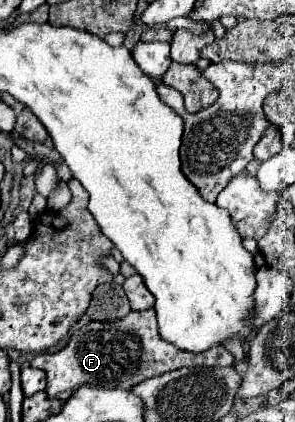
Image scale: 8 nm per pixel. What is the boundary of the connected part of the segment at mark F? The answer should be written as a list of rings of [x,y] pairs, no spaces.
[[[131,311],[125,319],[115,321],[115,323],[89,323],[85,329],[75,331],[71,335],[71,341],[65,349],[59,353],[39,353],[31,365],[45,371],[47,375],[47,387],[45,393],[51,399],[65,401],[71,397],[73,391],[81,385],[91,385],[91,387],[121,387],[121,389],[131,389],[133,385],[141,383],[143,379],[163,375],[173,369],[181,367],[197,367],[197,365],[207,365],[207,367],[227,367],[233,363],[233,355],[225,347],[213,347],[205,353],[187,353],[179,351],[171,343],[163,341],[161,335],[157,333],[157,319],[155,311]]]

